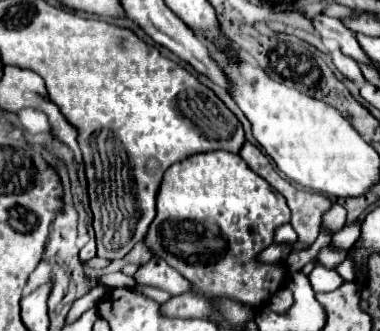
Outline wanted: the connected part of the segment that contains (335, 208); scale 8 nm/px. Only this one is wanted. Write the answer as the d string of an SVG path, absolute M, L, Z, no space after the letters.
M332 203L330 209L322 215L322 229L330 231L332 235L338 233L346 223L346 209L338 203Z

